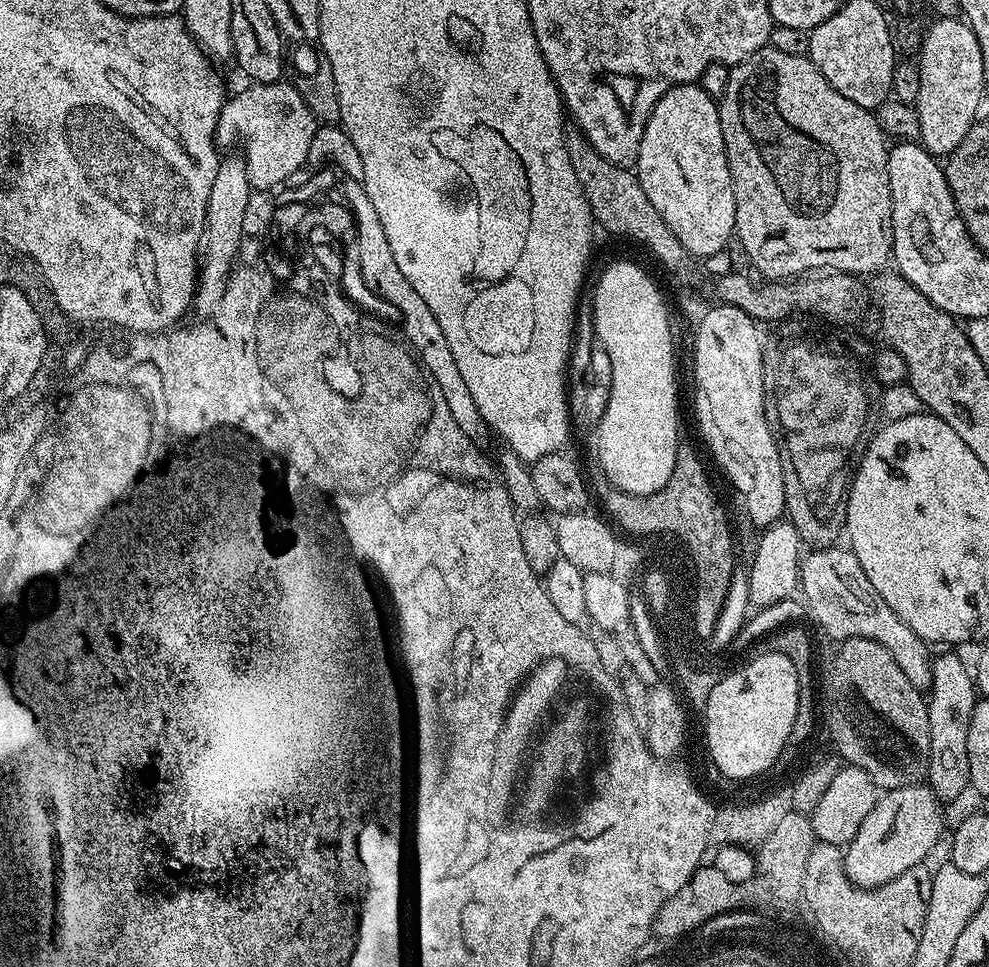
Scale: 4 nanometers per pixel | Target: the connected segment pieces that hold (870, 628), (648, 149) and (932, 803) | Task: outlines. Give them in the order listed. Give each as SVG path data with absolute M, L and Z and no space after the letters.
M820 546L817 552L812 552L803 557L800 562L800 583L799 591L804 591L804 600L812 611L817 622L824 626L847 626L848 636L854 638L866 638L886 646L890 650L890 658L898 662L902 674L910 678L910 682L921 690L931 689L932 686L932 661L933 657L928 656L929 641L922 639L870 586L858 558L847 547Z
M699 83L676 84L670 90L666 90L666 94L662 94L662 98L658 98L658 102L654 106L654 110L644 127L634 171L636 177L640 179L642 190L646 190L646 198L650 198L650 202L654 202L654 210L658 210L658 214L666 222L666 226L670 226L670 230L678 238L678 242L682 242L685 253L692 255L693 252L699 258L705 258L712 254L723 252L729 247L727 245L728 239L731 241L736 231L736 207L734 206L734 190L732 189L732 179L730 178L728 159L726 158L726 150L724 149L724 139L722 138L720 109L714 97L706 94L706 90L701 88Z
M923 783L905 788L887 789L877 799L874 810L866 814L866 822L842 852L844 873L860 888L877 888L910 870L910 866L924 864L932 847L944 832L941 801Z

